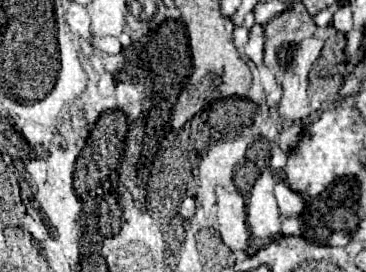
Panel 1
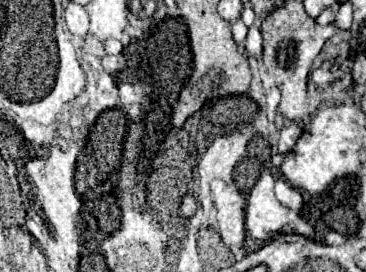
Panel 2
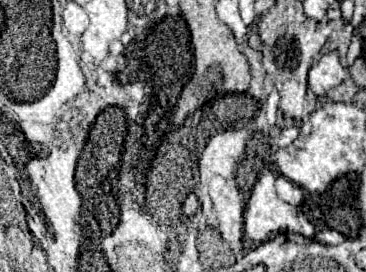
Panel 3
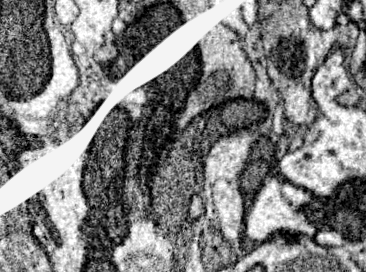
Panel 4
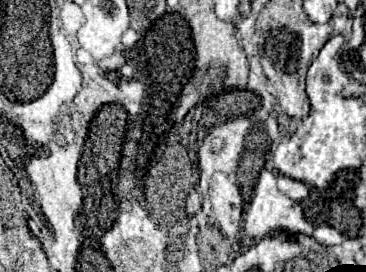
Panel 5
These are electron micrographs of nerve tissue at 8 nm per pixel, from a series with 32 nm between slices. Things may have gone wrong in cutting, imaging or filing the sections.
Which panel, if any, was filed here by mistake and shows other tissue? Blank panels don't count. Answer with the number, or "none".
none

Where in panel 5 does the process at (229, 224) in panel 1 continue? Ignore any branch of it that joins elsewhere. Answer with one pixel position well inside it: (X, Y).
(225, 198)

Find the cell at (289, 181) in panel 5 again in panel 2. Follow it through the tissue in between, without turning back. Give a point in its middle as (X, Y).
(288, 195)

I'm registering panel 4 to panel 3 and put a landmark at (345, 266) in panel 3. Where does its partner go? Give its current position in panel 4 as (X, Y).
(346, 267)

